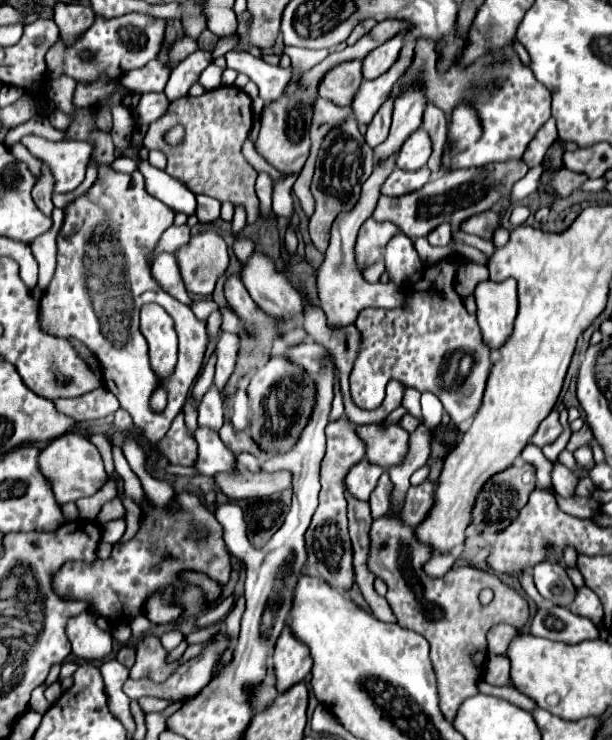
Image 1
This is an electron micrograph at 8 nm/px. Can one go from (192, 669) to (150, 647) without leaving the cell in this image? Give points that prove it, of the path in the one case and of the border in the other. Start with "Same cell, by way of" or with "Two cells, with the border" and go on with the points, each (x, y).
Two cells, with the border (130, 677), (135, 680), (150, 678), (153, 682), (163, 683), (169, 679), (169, 676), (184, 661), (198, 656), (205, 649), (206, 643)

